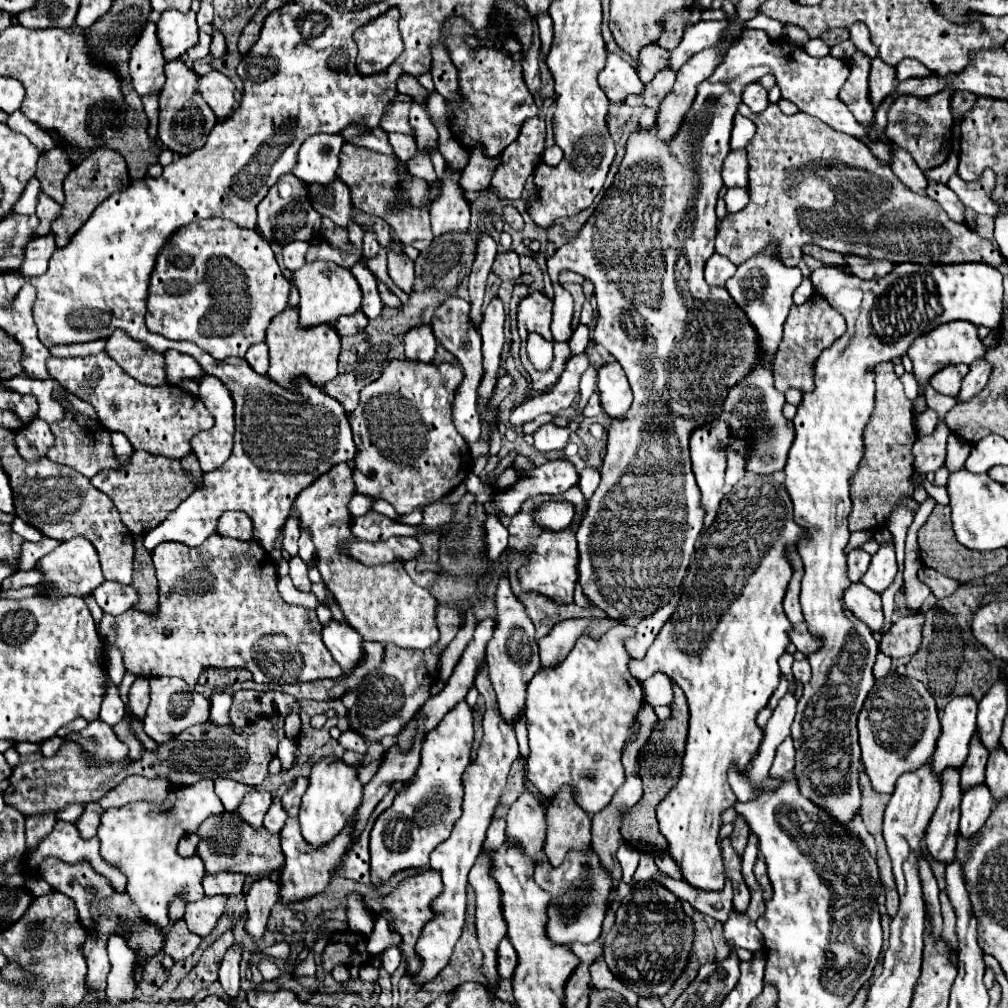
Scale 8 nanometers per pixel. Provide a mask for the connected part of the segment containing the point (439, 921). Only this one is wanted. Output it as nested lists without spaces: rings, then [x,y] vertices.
[[[484,667],[478,669],[474,685],[480,691],[480,695],[484,695],[484,699],[486,699],[484,739],[480,743],[476,761],[470,763],[470,767],[464,773],[464,791],[466,791],[464,793],[464,813],[456,821],[450,839],[444,841],[442,845],[438,845],[430,855],[430,869],[440,871],[444,887],[442,887],[440,897],[432,901],[434,917],[424,925],[424,929],[420,933],[420,939],[416,943],[416,953],[422,959],[422,967],[416,973],[410,973],[410,977],[418,987],[430,983],[448,965],[452,949],[454,949],[456,941],[460,939],[462,925],[464,925],[464,913],[466,913],[466,885],[468,885],[466,879],[468,879],[468,871],[472,869],[472,865],[474,865],[474,861],[476,861],[476,857],[482,849],[486,829],[492,821],[496,805],[500,803],[500,795],[502,795],[502,789],[506,785],[506,775],[510,771],[510,765],[520,755],[518,745],[516,745],[514,727],[512,727],[510,721],[504,721],[504,717],[500,717],[500,711],[496,709],[494,689],[492,689],[492,683],[488,681],[488,671]]]

